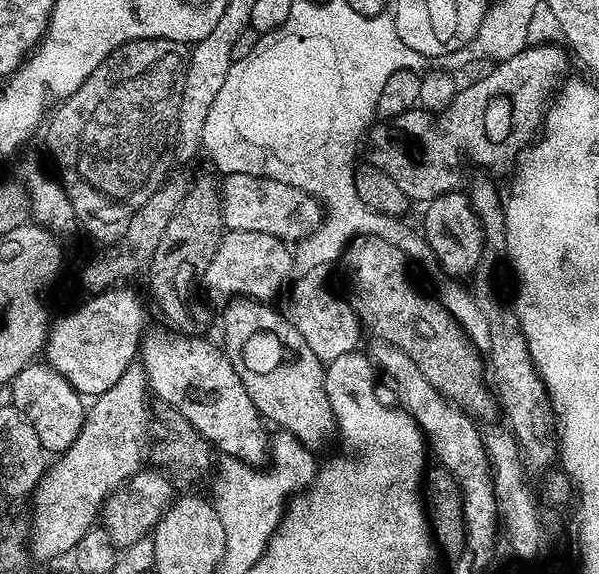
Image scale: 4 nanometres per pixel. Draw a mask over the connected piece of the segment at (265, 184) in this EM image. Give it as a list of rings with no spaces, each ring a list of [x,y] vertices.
[[[228,173],[221,181],[223,198],[223,224],[228,230],[261,231],[282,241],[294,243],[310,238],[325,217],[325,209],[319,198],[301,191],[289,183],[277,179]]]

